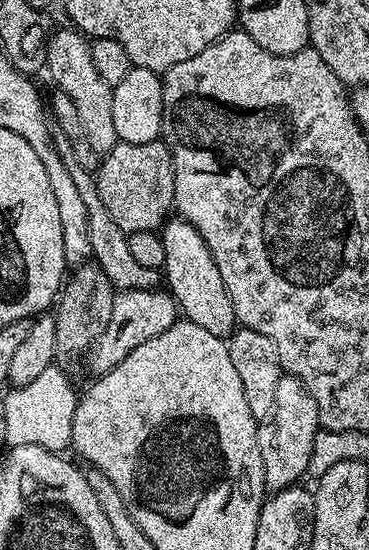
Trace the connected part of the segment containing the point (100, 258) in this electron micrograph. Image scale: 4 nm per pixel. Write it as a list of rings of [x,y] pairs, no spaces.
[[[55,130],[53,137],[54,148],[60,153],[60,161],[64,161],[68,173],[72,173],[72,181],[76,181],[76,189],[80,193],[80,198],[84,200],[84,206],[88,208],[88,234],[92,240],[93,262],[98,263],[100,269],[104,269],[108,281],[118,291],[155,290],[160,283],[159,269],[144,269],[144,265],[138,264],[133,259],[132,253],[128,253],[127,234],[120,229],[120,225],[116,225],[116,221],[112,221],[108,209],[104,209],[104,201],[100,201],[97,178],[91,172],[86,171],[84,165],[80,165],[80,161],[76,161],[76,153],[72,153],[72,145],[68,141],[68,137],[64,137],[62,131]]]

